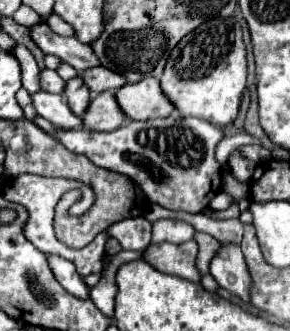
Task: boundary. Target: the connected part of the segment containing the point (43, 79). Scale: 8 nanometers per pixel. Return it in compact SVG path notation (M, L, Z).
M44 69L40 73L40 83L42 83L44 91L58 93L58 95L62 95L62 91L66 87L66 81L62 81L62 77L56 71L50 71L50 69Z

